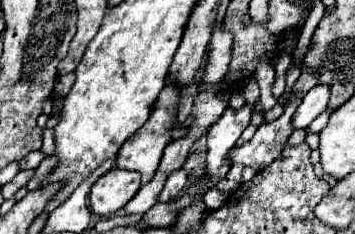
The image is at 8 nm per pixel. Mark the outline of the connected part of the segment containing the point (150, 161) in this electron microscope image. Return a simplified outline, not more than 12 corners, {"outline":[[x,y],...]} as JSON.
{"outline":[[167,83],[141,131],[121,145],[117,167],[153,179],[179,109]]}

